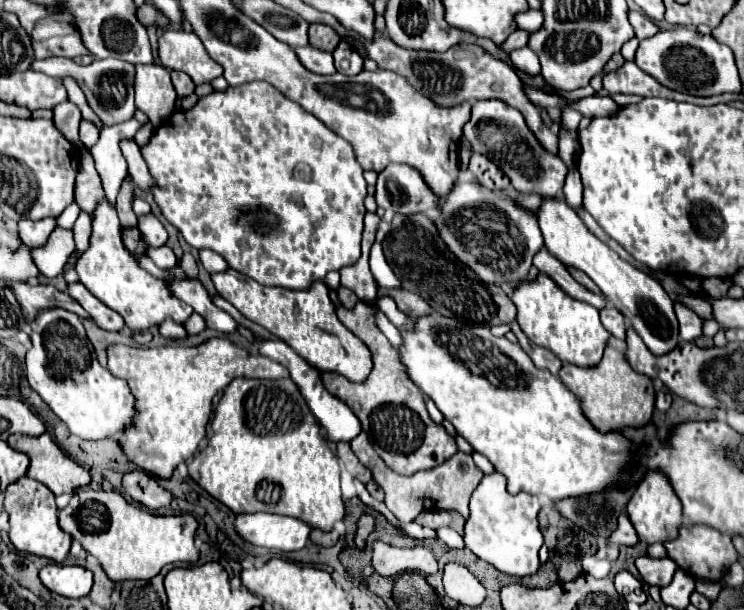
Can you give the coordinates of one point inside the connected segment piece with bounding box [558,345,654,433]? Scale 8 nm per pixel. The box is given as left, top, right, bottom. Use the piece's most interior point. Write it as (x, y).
(613, 396)

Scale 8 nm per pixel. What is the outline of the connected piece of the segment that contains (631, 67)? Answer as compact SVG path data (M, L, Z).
M624 63L620 69L604 75L604 89L612 93L634 93L640 97L664 97L674 101L690 101L696 105L712 105L712 103L724 103L724 95L716 97L692 97L678 91L672 91L664 85L660 85L654 77L646 75L642 69L636 67L636 63Z

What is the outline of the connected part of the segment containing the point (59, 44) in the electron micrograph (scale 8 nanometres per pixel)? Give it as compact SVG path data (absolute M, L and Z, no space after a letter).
M78 31L66 37L50 37L48 41L34 41L34 53L36 53L36 59L48 59L48 57L74 59L82 55L92 55L84 47Z

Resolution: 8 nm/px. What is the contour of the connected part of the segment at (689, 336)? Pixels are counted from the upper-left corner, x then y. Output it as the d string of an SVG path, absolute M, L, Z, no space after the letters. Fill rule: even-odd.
M682 303L674 305L678 323L680 323L680 339L684 341L694 341L696 337L702 335L702 319L688 307L684 307Z

